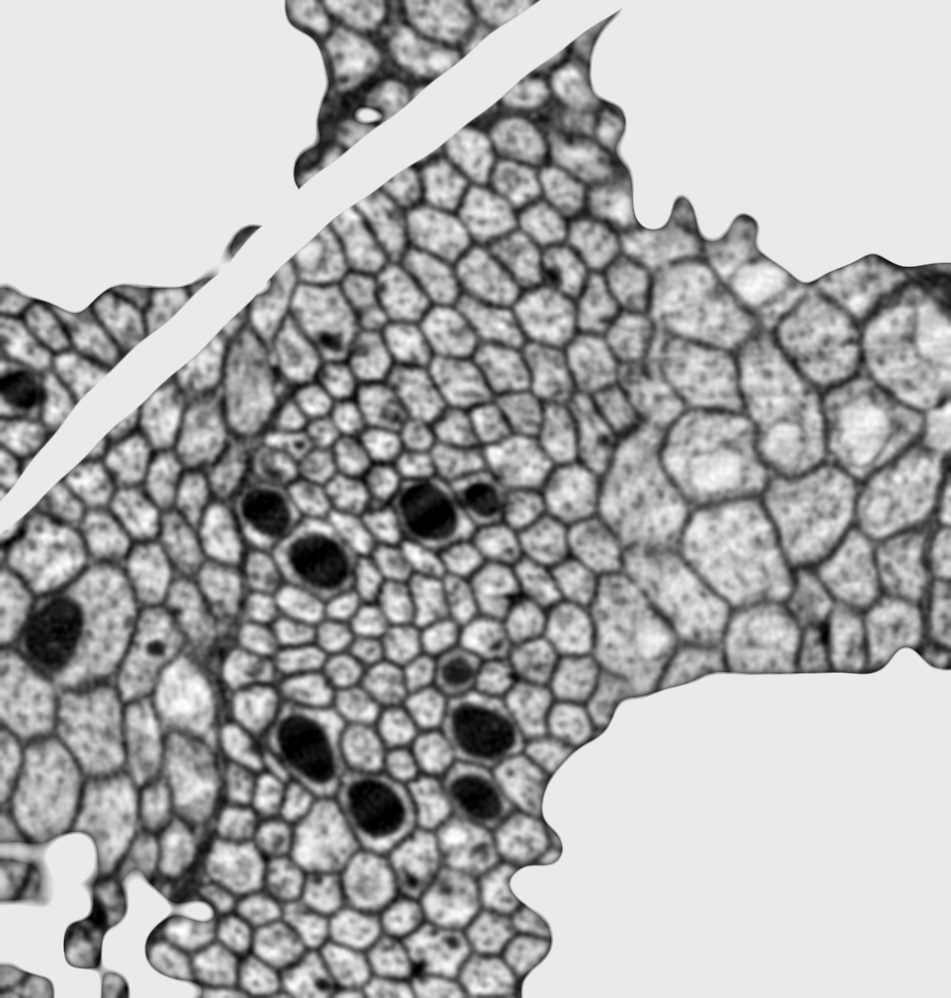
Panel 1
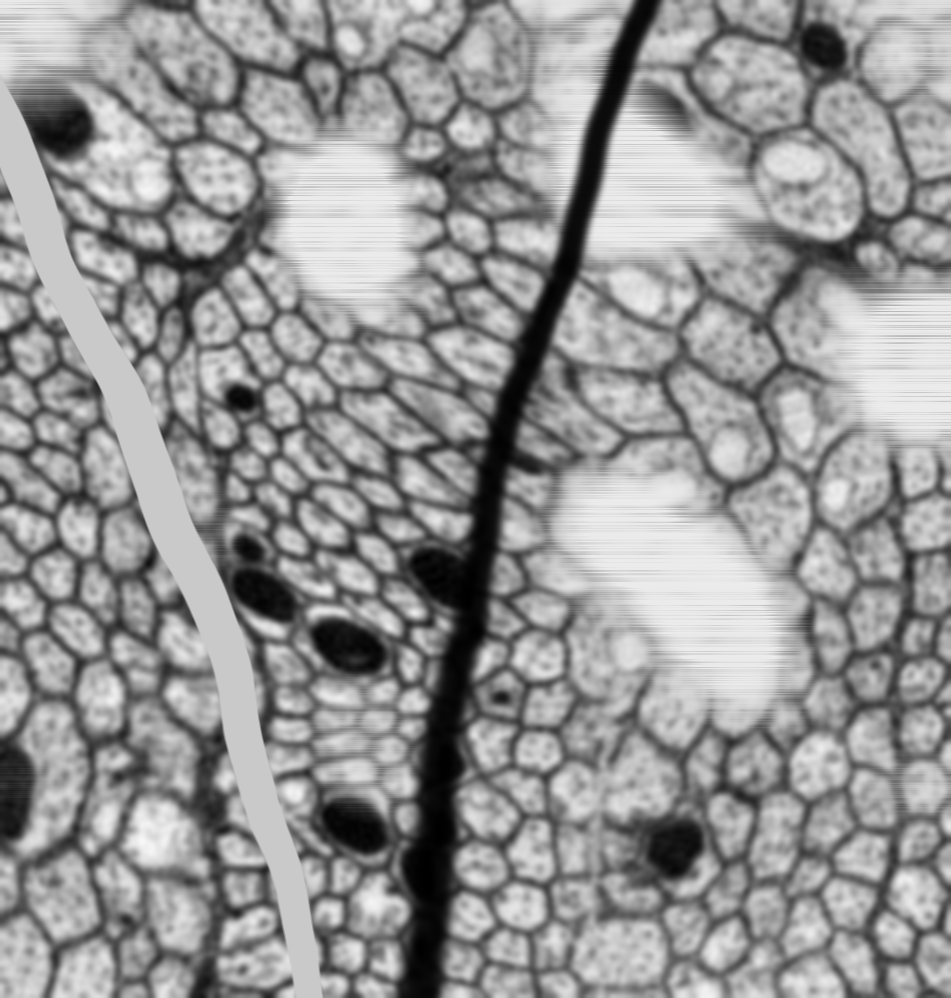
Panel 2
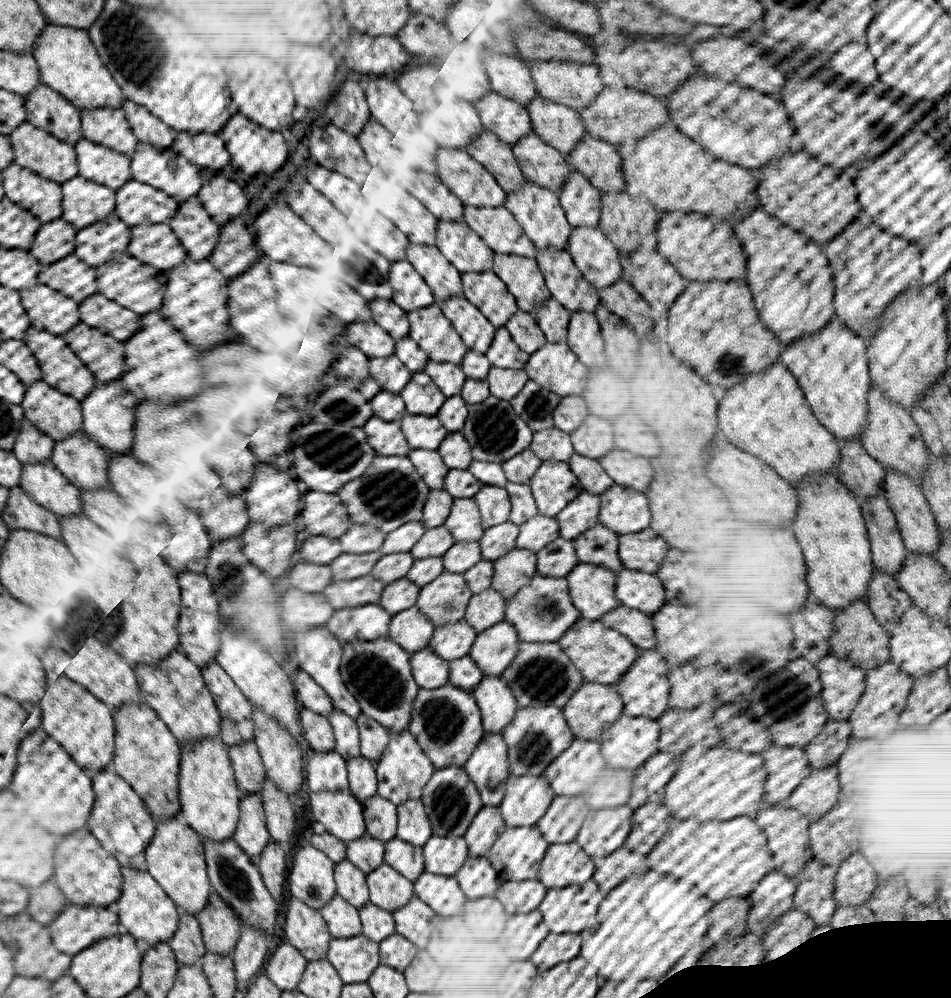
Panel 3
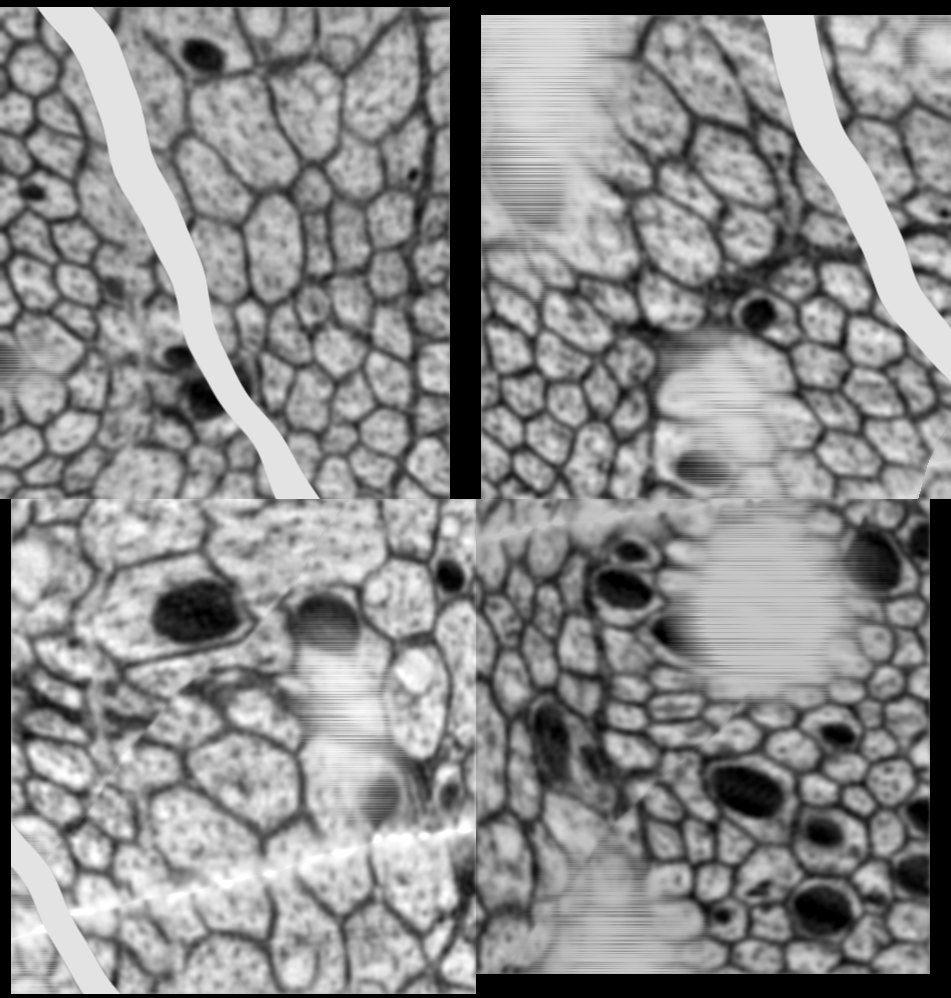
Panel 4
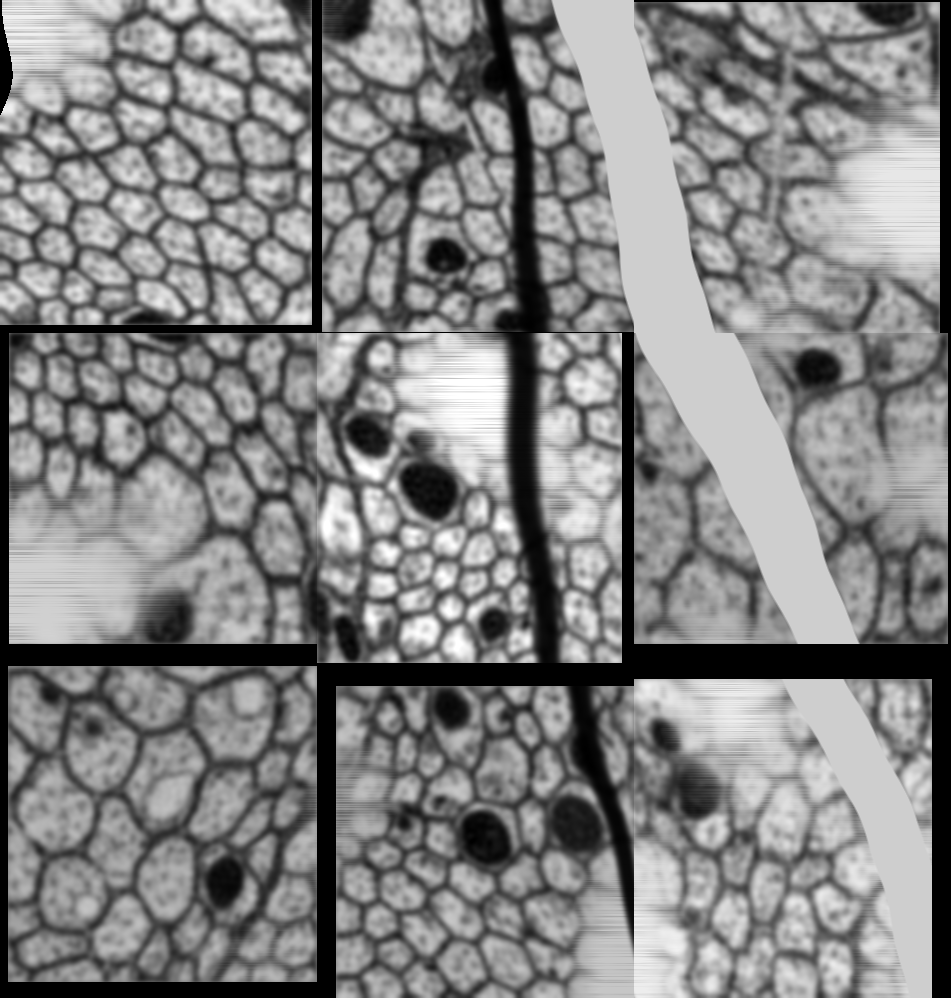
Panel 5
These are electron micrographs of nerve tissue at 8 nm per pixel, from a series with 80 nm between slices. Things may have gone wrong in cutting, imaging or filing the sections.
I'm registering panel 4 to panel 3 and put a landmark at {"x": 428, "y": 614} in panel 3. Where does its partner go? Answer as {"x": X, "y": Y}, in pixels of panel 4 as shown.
{"x": 816, "y": 735}

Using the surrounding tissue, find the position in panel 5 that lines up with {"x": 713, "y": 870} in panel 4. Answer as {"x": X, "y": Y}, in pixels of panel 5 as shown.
{"x": 409, "y": 777}

